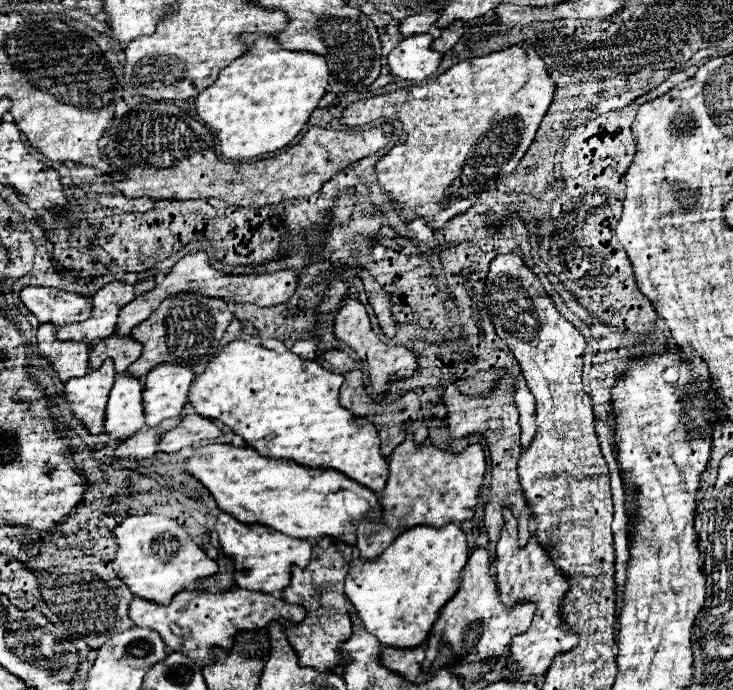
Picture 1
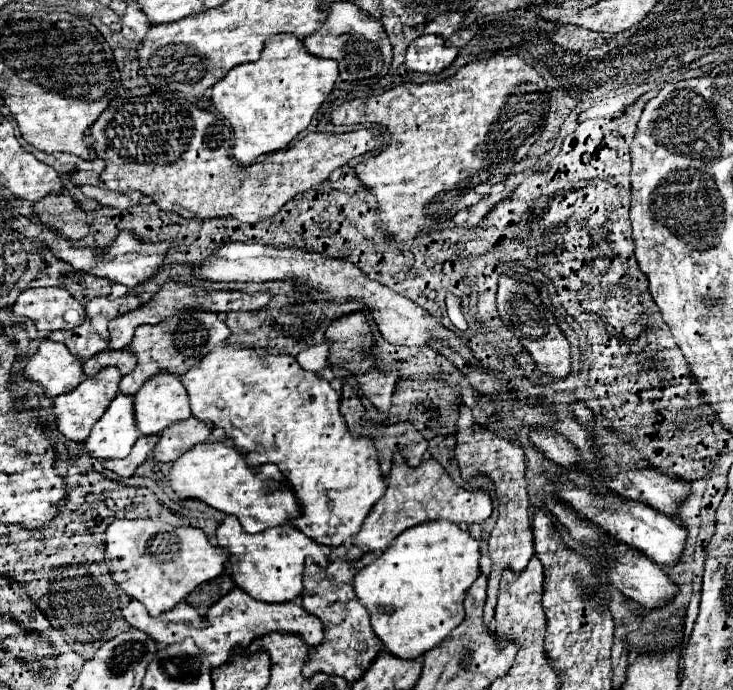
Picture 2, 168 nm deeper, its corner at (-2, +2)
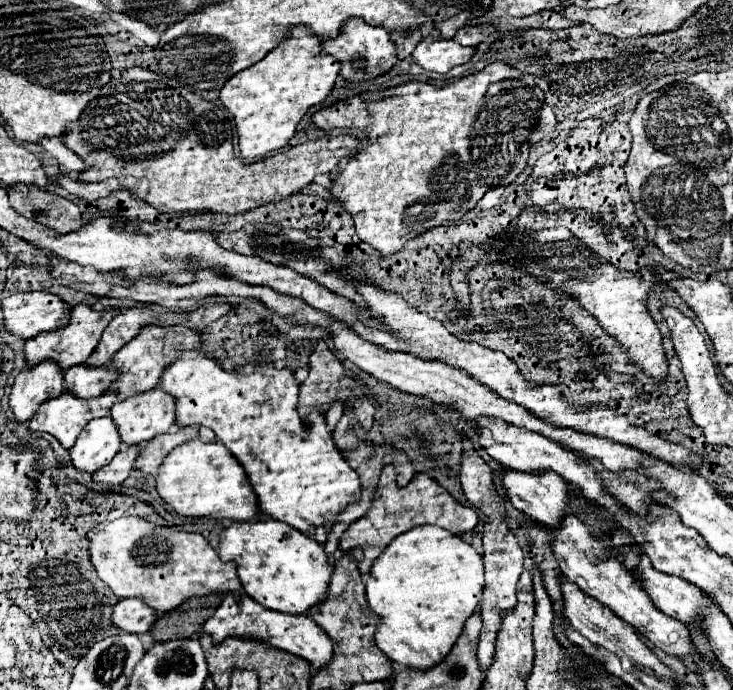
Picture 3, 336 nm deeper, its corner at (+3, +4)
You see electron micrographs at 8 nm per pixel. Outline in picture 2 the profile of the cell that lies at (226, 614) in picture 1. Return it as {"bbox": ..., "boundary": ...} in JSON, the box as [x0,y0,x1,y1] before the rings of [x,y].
{"bbox":[123,588,323,666],"boundary":[[[233,588],[219,602],[215,602],[215,606],[211,606],[207,610],[205,618],[199,616],[193,606],[187,606],[187,602],[179,602],[169,612],[163,612],[161,616],[153,618],[145,610],[145,606],[139,604],[137,600],[131,600],[123,608],[123,618],[133,628],[143,630],[145,634],[149,634],[153,640],[157,640],[161,644],[175,644],[175,642],[181,642],[183,638],[193,638],[195,644],[199,646],[199,650],[203,654],[211,656],[211,666],[221,666],[235,652],[237,646],[241,650],[245,650],[257,636],[263,636],[267,632],[295,632],[307,642],[307,646],[317,646],[317,642],[323,640],[321,620],[315,618],[313,614],[305,612],[305,608],[299,606],[297,602],[265,604],[265,602],[251,598],[241,588]]]}

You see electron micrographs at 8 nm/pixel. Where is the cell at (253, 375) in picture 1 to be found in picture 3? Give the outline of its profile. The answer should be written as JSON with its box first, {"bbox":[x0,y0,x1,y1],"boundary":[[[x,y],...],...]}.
{"bbox":[160,356,360,544],"boundary":[[[186,356],[174,360],[162,374],[160,388],[176,400],[176,424],[182,426],[208,426],[216,432],[216,438],[236,456],[244,466],[250,484],[258,496],[262,514],[274,520],[286,522],[310,536],[318,544],[326,542],[338,514],[354,500],[360,498],[360,478],[342,458],[332,442],[332,434],[326,430],[326,418],[318,412],[308,416],[308,424],[298,418],[298,384],[294,372],[288,368],[276,370],[274,366],[256,366],[252,372],[226,372],[216,360],[206,356]]]}

